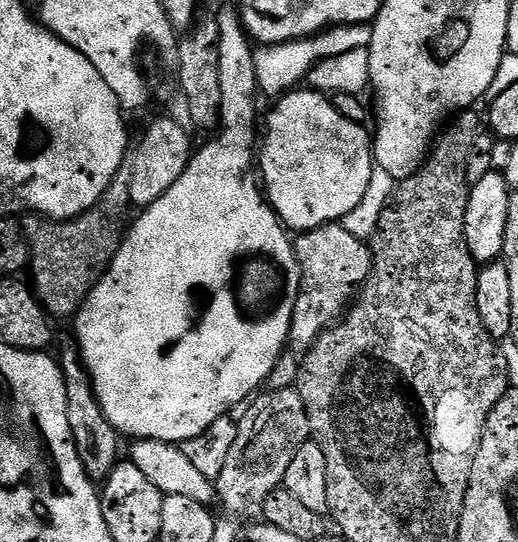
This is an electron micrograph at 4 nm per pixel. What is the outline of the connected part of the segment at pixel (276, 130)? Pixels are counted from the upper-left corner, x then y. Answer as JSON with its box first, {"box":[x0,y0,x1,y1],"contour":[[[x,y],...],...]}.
{"box":[260,89,375,233],"contour":[[[295,89],[279,98],[278,103],[270,111],[270,120],[265,120],[264,127],[266,131],[266,144],[260,147],[260,179],[264,184],[264,194],[274,211],[278,214],[279,219],[291,232],[301,233],[303,231],[311,231],[317,227],[325,227],[327,223],[337,223],[348,213],[352,213],[352,209],[356,209],[356,205],[360,205],[360,197],[364,197],[365,191],[368,189],[368,181],[372,181],[372,173],[375,169],[374,161],[374,144],[372,142],[371,132],[365,131],[366,127],[356,121],[350,121],[344,114],[340,113],[335,104],[321,91],[313,89]]]}

